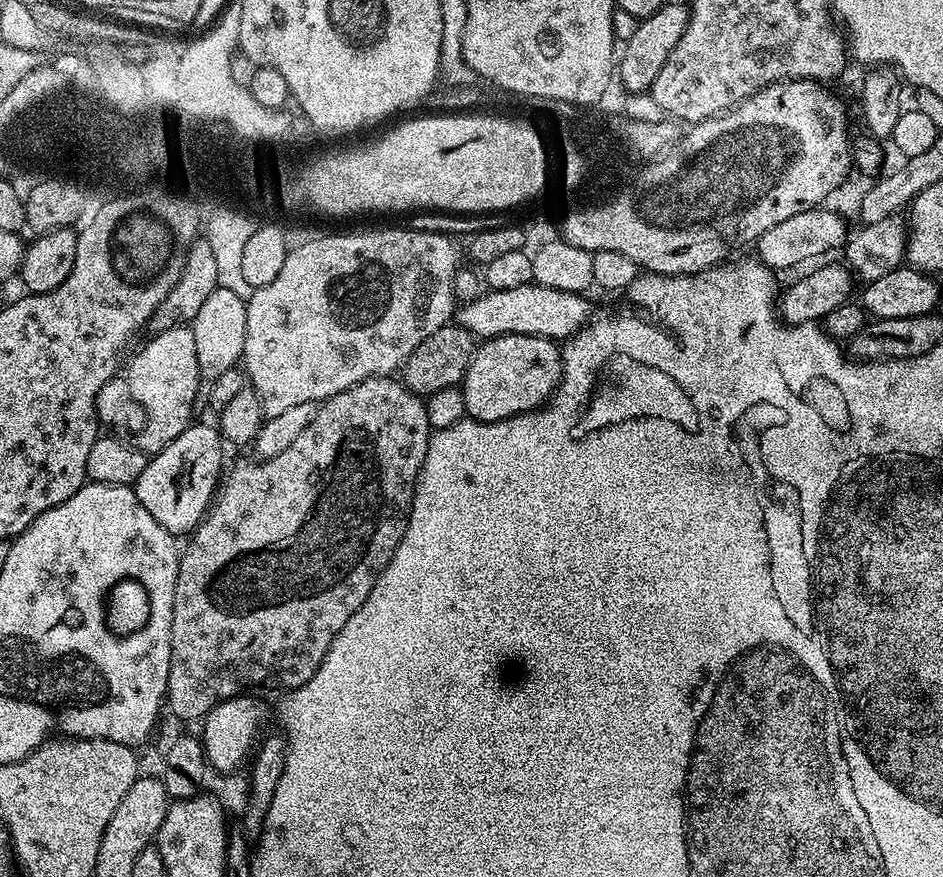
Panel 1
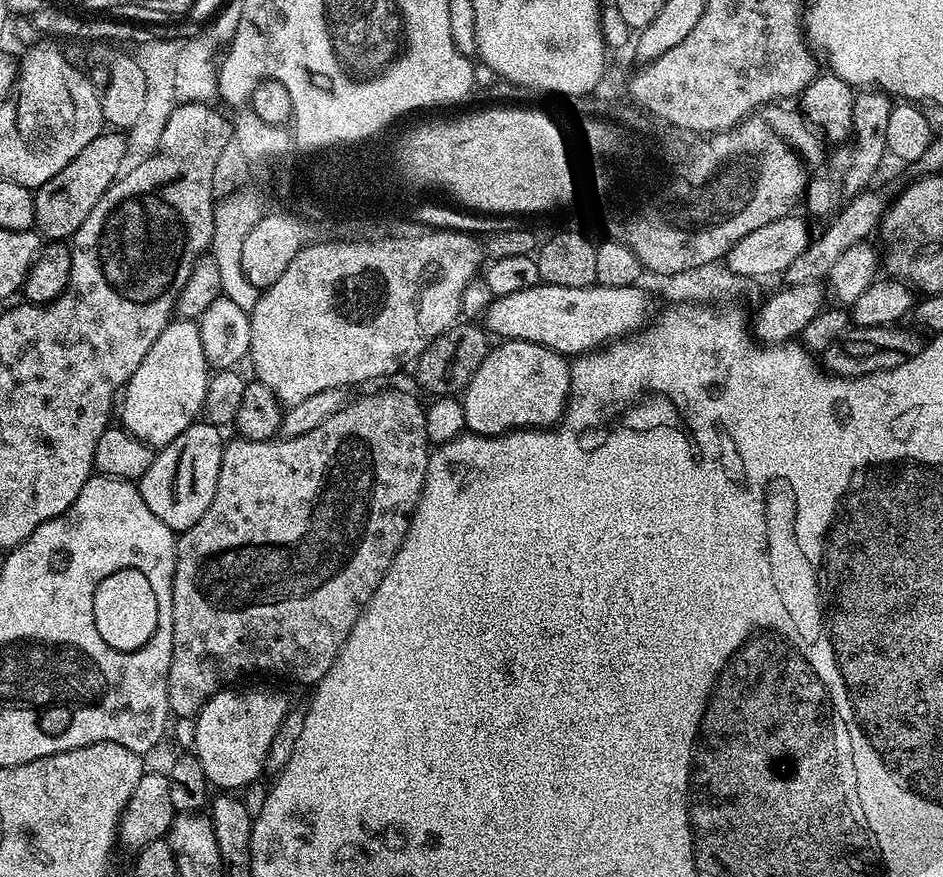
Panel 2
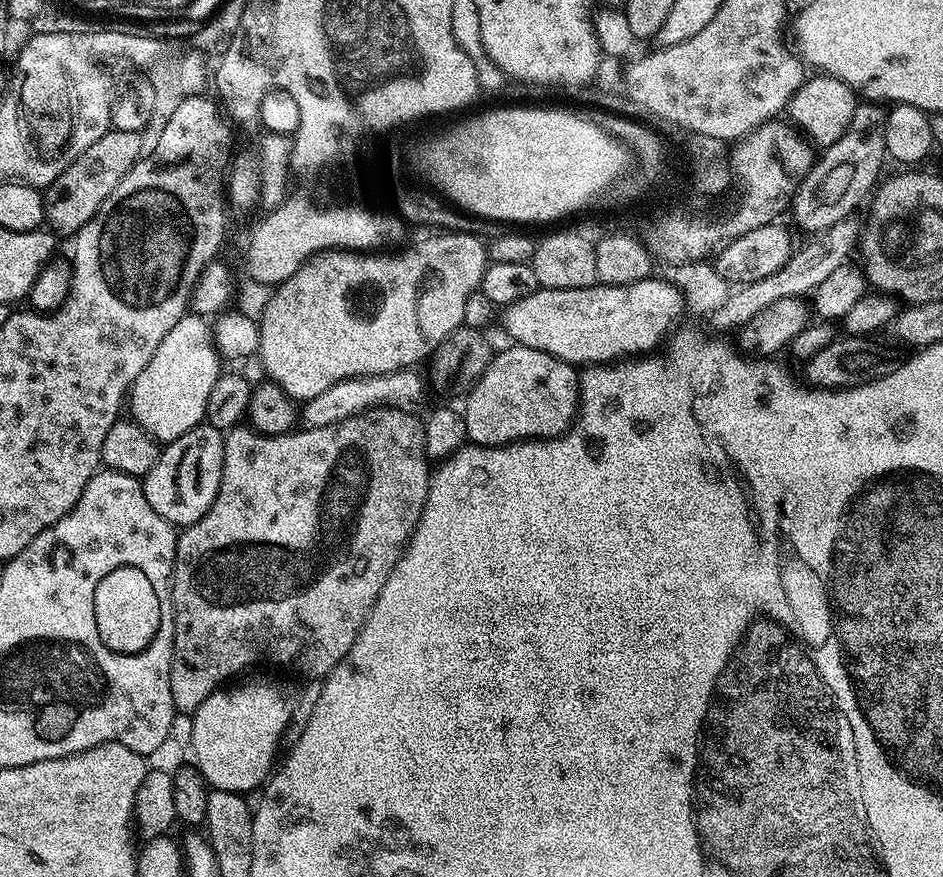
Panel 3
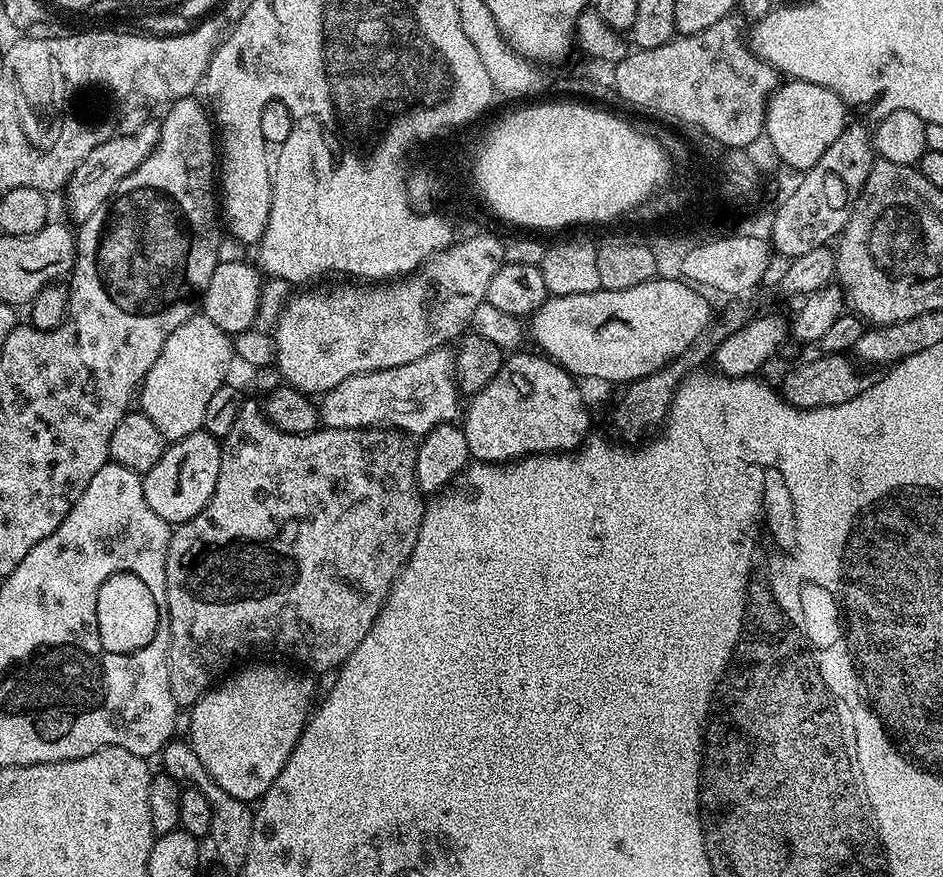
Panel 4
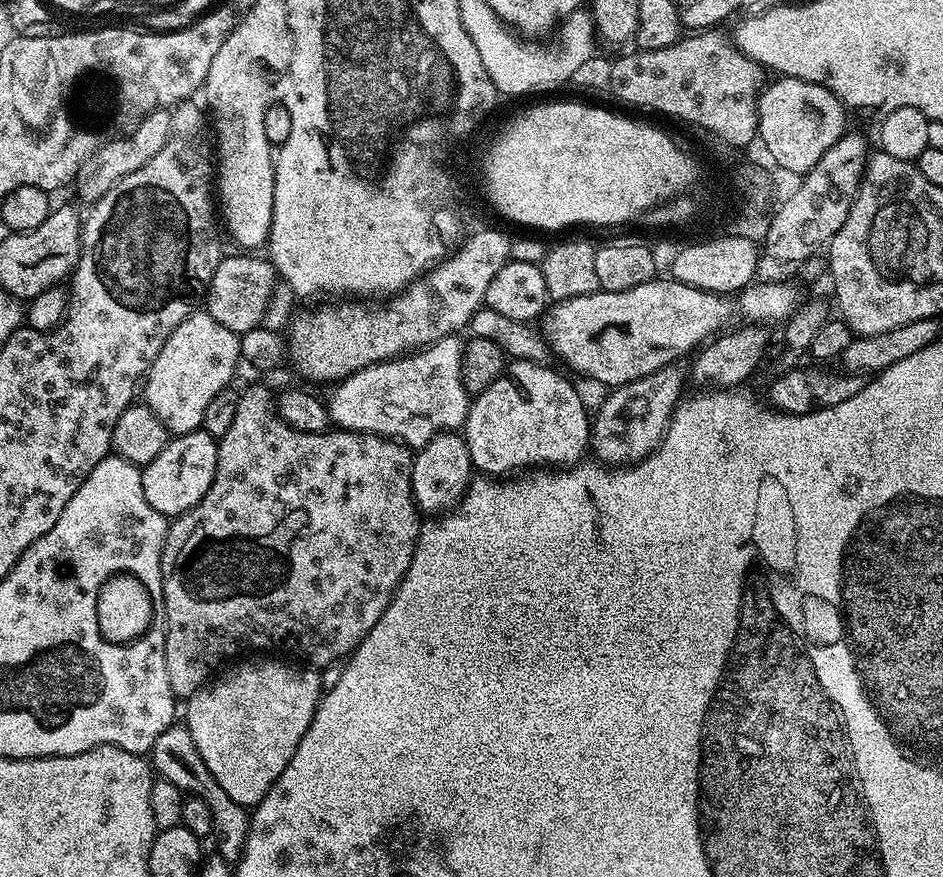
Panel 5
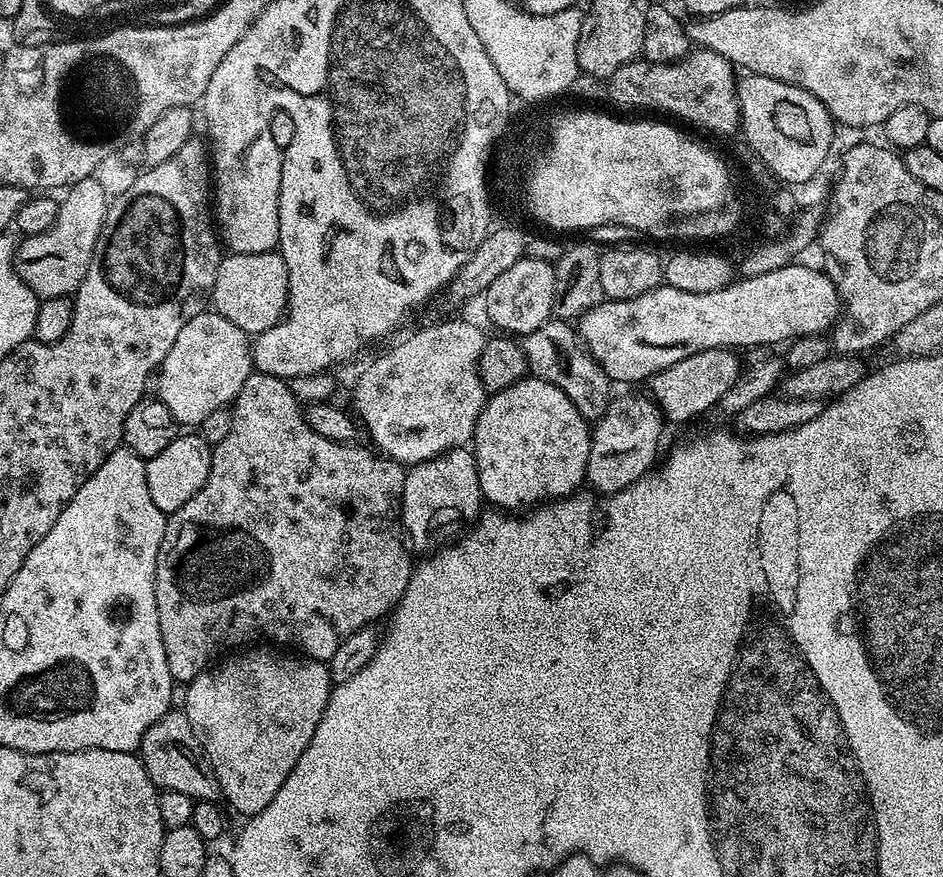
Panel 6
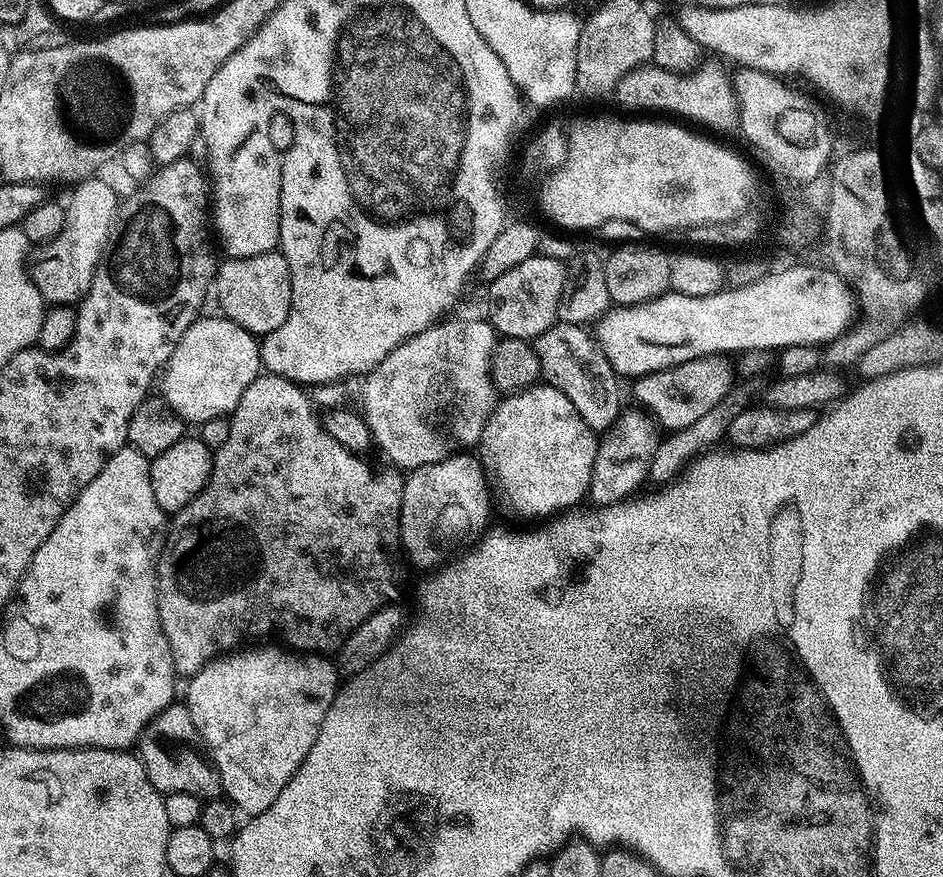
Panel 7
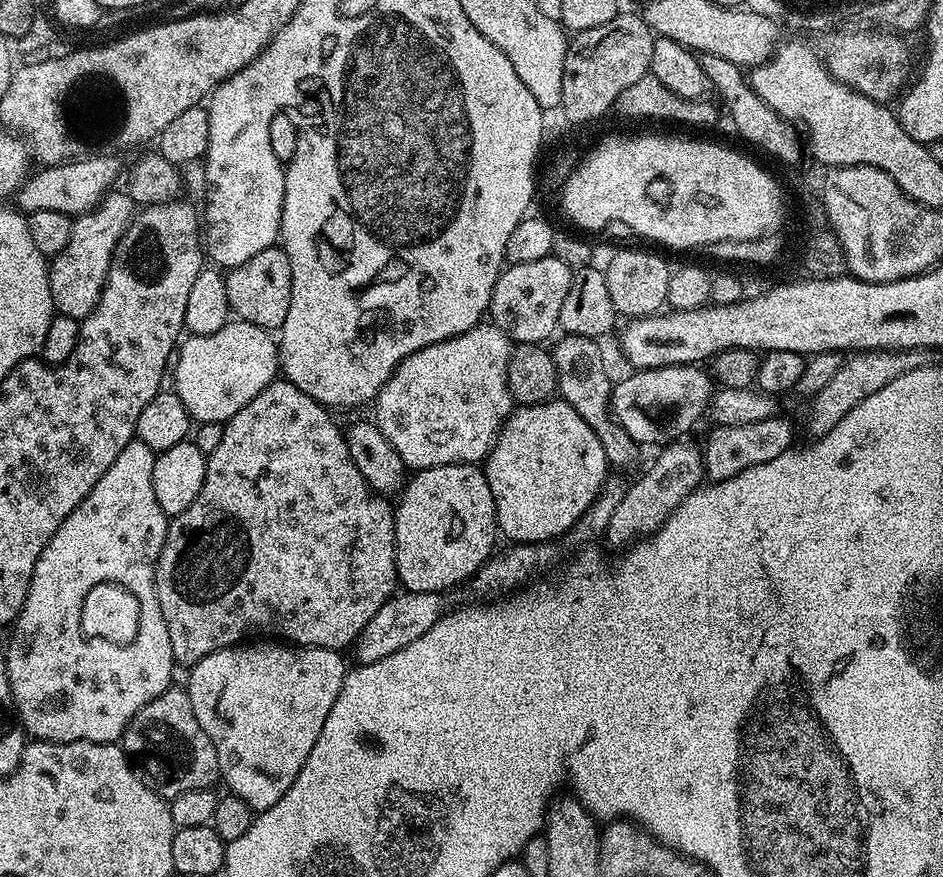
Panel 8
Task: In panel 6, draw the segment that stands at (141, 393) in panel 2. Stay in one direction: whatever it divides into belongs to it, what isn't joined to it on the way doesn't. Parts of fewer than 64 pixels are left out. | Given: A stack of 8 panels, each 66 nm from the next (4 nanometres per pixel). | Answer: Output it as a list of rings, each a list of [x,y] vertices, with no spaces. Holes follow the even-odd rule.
[[[205,310],[182,326],[178,338],[174,338],[174,346],[170,346],[170,354],[160,363],[158,398],[170,410],[177,425],[198,426],[206,414],[231,405],[238,390],[242,390],[242,382],[246,382],[253,370],[249,333],[222,318],[222,314]]]

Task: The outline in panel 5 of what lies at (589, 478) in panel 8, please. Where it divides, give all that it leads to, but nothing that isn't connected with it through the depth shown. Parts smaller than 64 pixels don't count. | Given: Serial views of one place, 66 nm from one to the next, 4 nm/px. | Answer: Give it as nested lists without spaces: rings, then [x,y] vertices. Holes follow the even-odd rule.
[[[513,359],[493,384],[475,393],[462,435],[477,473],[512,474],[533,466],[571,466],[585,459],[584,451],[590,448],[590,412],[584,409],[579,390],[562,373],[548,367],[547,363]]]

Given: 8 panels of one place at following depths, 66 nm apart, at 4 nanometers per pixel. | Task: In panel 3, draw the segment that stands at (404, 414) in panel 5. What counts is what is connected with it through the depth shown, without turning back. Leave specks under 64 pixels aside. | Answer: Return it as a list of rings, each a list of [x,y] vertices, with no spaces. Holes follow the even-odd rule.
[[[416,370],[387,372],[377,376],[352,376],[348,380],[330,386],[330,390],[322,390],[314,398],[303,401],[302,420],[308,428],[325,428],[331,424],[340,424],[372,408],[398,408],[401,412],[412,412],[420,404],[424,396],[426,380]]]

